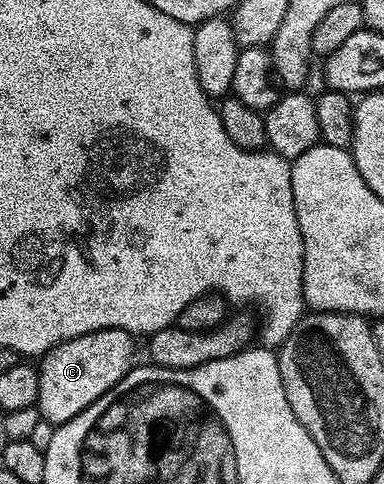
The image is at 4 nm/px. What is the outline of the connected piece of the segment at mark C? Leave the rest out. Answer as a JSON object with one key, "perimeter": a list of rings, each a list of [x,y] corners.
{"perimeter":[[[99,329],[55,345],[50,352],[43,354],[38,365],[40,374],[35,404],[41,418],[54,426],[61,425],[86,411],[94,399],[106,395],[106,391],[117,385],[134,367],[132,352],[136,345],[132,341],[135,341],[133,334],[121,329]]]}

